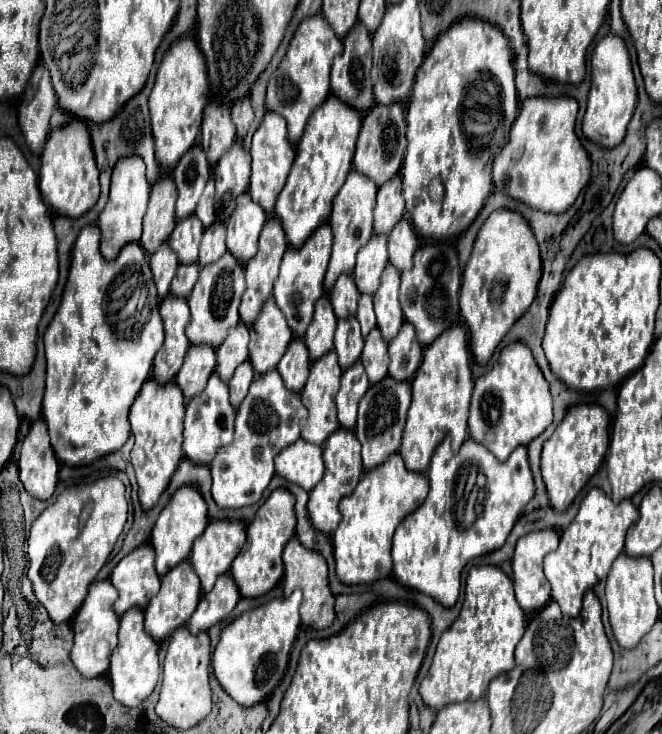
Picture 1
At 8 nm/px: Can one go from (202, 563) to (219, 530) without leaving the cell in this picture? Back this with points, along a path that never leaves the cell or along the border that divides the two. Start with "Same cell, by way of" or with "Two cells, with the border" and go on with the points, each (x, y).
Same cell, by way of (211, 559), (210, 530)

